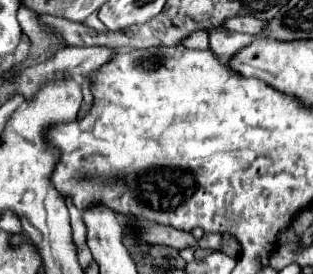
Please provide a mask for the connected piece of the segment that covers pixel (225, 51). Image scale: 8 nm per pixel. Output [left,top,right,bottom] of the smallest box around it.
[207,29,255,63]

